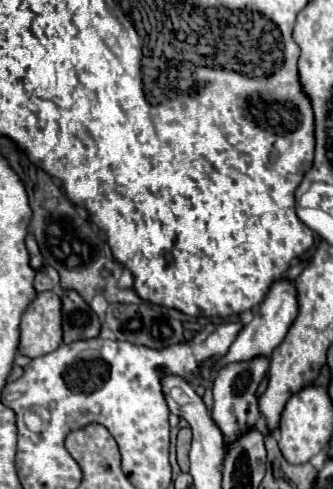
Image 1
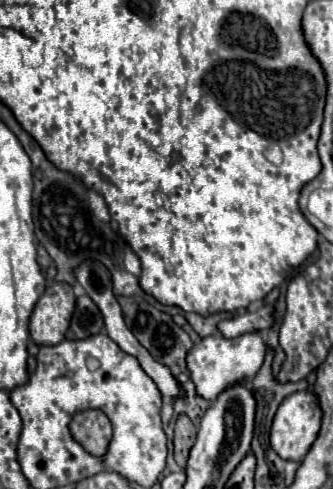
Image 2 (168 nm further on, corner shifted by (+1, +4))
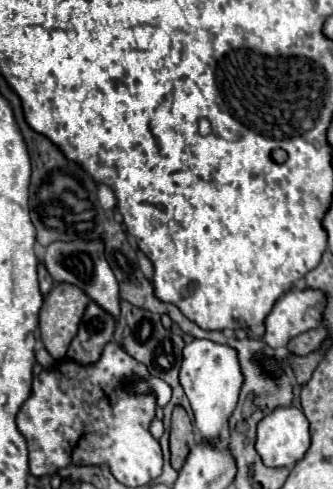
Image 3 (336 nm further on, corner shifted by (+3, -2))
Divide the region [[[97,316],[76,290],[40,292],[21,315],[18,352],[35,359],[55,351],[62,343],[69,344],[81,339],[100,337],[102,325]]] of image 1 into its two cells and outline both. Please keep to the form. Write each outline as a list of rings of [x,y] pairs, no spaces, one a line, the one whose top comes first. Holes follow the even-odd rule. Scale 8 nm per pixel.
[[[62,289],[59,295],[62,314],[62,343],[69,344],[102,335],[102,325],[98,315],[76,290]]]
[[[59,292],[36,294],[21,315],[18,352],[30,359],[49,354],[62,345],[62,336]]]

